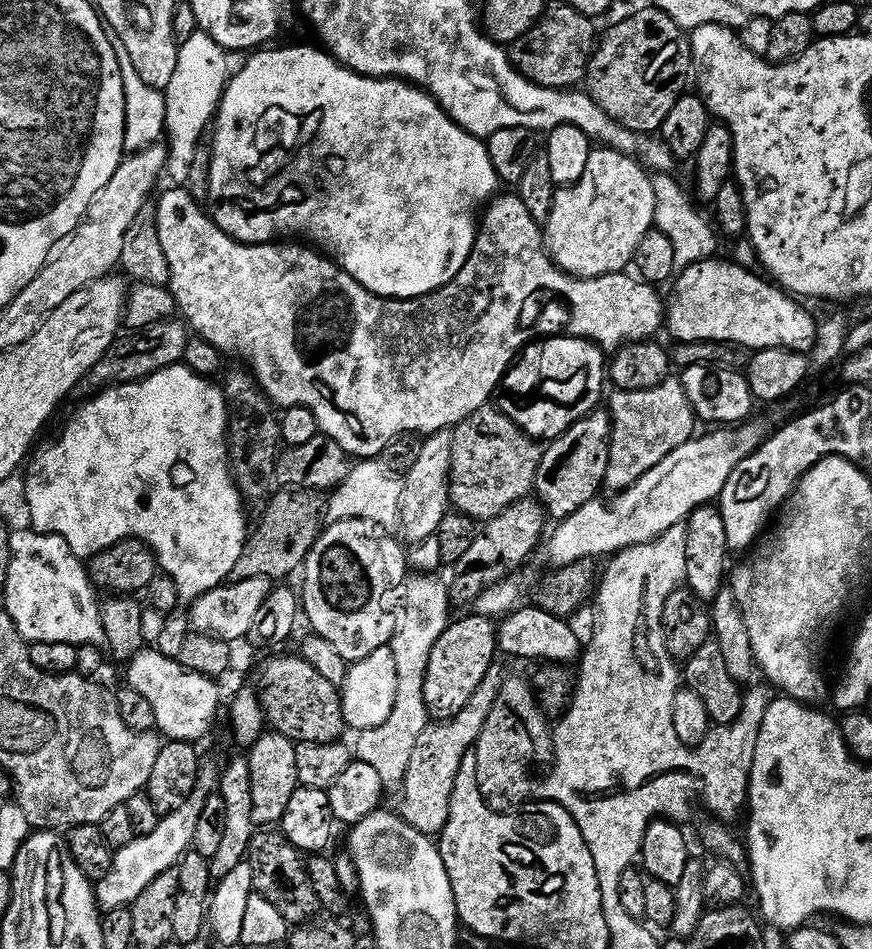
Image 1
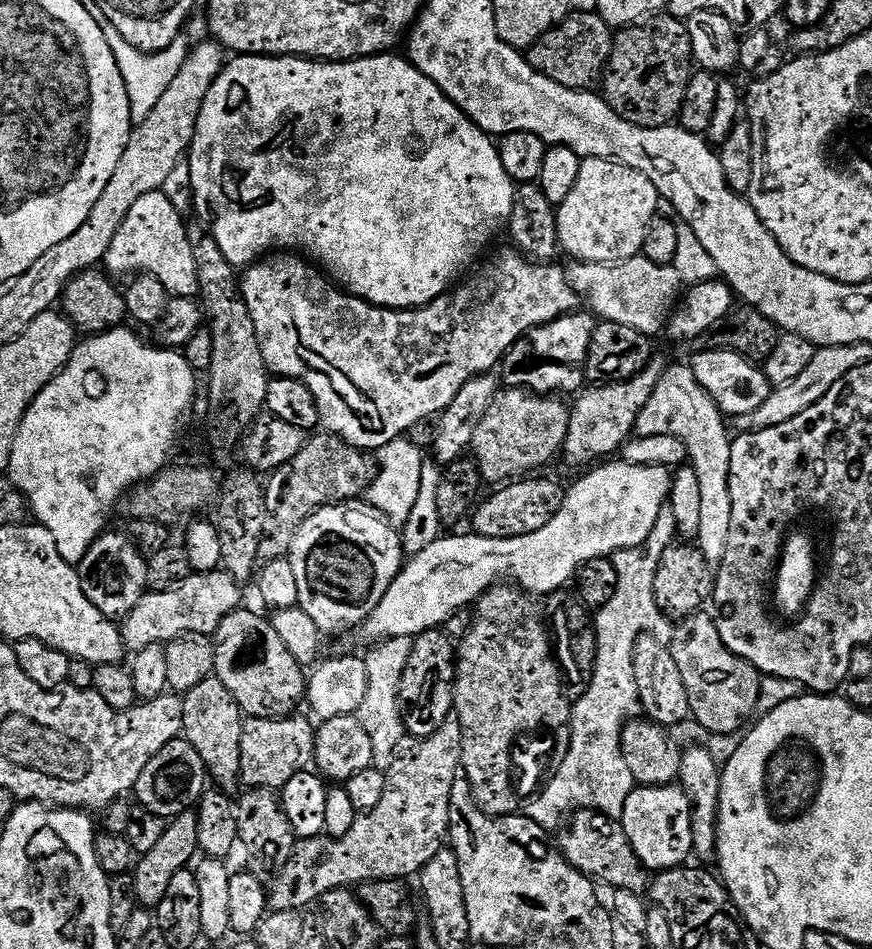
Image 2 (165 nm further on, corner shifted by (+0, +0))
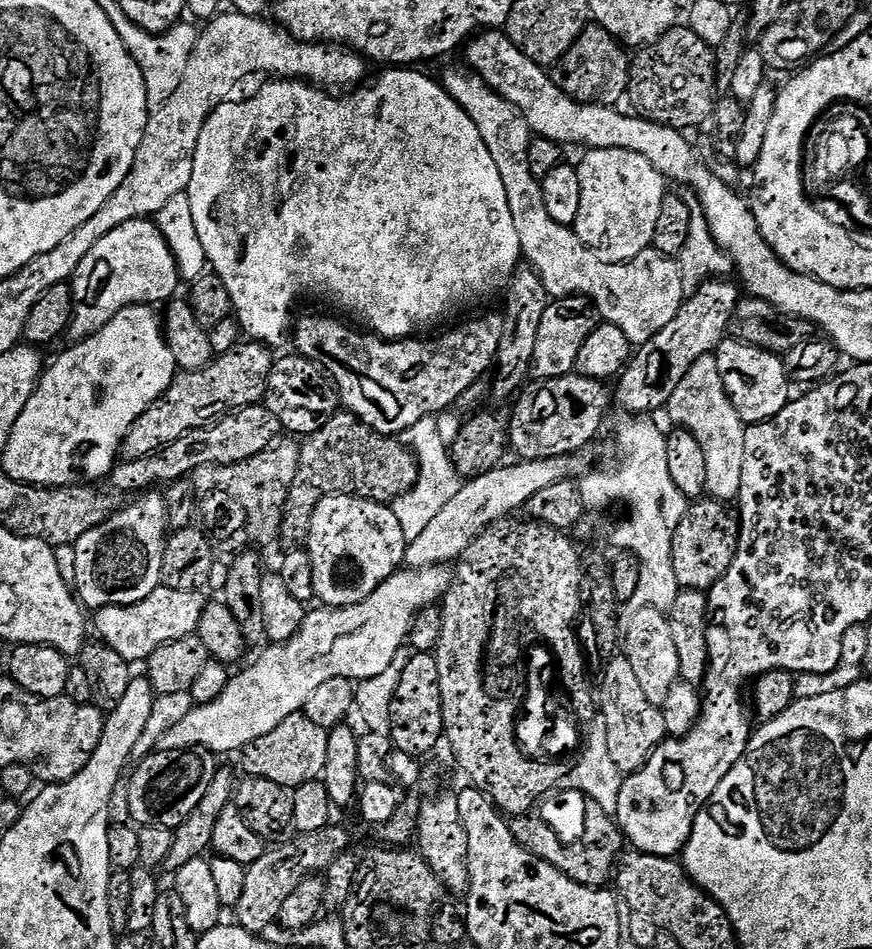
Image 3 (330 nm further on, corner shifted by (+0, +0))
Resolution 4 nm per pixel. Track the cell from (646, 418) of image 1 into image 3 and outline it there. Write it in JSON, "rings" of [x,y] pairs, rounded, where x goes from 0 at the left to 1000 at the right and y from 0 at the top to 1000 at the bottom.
{"rings":[[[820,374],[800,377],[794,389],[771,409],[764,435],[771,447],[794,455],[807,472],[812,488],[811,522],[827,529],[843,528],[847,521],[851,502],[852,464],[856,447],[849,443],[841,426],[841,418],[830,406],[828,393],[823,390]]]}

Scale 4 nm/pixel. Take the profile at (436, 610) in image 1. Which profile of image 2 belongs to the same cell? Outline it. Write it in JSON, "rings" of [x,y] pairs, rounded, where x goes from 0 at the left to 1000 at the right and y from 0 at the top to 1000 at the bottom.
{"rings":[[[466,669],[444,671],[432,681],[417,697],[421,702],[421,729],[412,745],[408,756],[427,783],[427,807],[436,812],[444,812],[450,805],[454,784],[466,774],[462,750],[459,747],[459,721],[474,684],[475,672]]]}

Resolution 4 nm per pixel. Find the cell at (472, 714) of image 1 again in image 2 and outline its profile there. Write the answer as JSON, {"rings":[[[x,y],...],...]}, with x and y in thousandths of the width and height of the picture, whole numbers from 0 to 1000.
{"rings":[[[521,750],[498,773],[484,779],[466,773],[454,784],[450,805],[442,812],[443,829],[438,842],[427,855],[411,858],[406,869],[392,881],[368,881],[345,884],[335,896],[334,904],[315,920],[317,928],[306,937],[307,956],[313,961],[349,959],[352,953],[367,950],[370,944],[384,936],[403,937],[433,927],[466,927],[481,922],[494,904],[513,893],[517,877],[516,835],[521,820],[529,812],[530,767],[526,754]]]}

